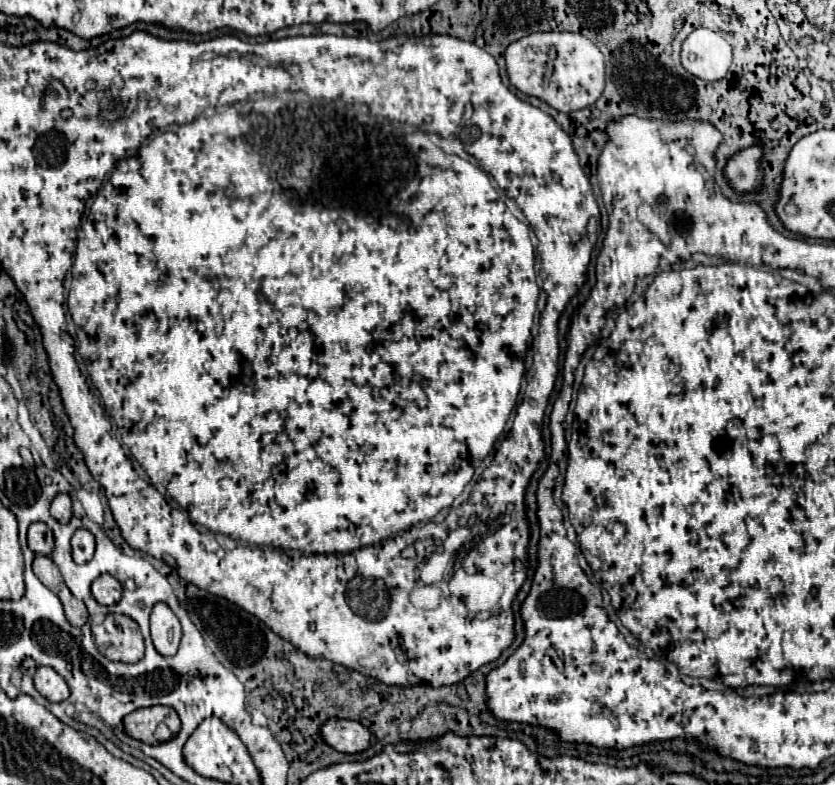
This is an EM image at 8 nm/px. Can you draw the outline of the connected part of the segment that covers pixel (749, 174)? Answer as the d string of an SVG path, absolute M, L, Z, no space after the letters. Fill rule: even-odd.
M761 143L741 149L733 157L729 157L723 173L733 191L743 195L743 193L755 193L761 189L761 185L763 185L761 159L763 159Z

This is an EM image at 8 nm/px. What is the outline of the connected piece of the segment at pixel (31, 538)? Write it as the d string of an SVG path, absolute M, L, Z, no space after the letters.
M31 523L27 531L29 549L35 555L51 555L53 551L53 533L45 523Z

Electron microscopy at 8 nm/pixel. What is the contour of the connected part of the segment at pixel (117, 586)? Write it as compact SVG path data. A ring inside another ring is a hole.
M103 573L99 575L93 585L91 585L91 591L93 591L93 597L101 603L101 605L115 605L121 601L121 593L123 593L123 587L121 583L109 575L109 573Z

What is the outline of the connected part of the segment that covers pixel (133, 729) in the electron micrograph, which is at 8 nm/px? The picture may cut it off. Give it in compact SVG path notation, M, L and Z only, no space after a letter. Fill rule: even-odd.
M155 705L155 707L145 707L145 709L137 709L137 711L129 713L123 719L123 731L133 739L155 745L157 739L153 737L153 733L159 723L165 723L171 729L171 735L177 735L177 731L181 727L179 715L171 707Z

